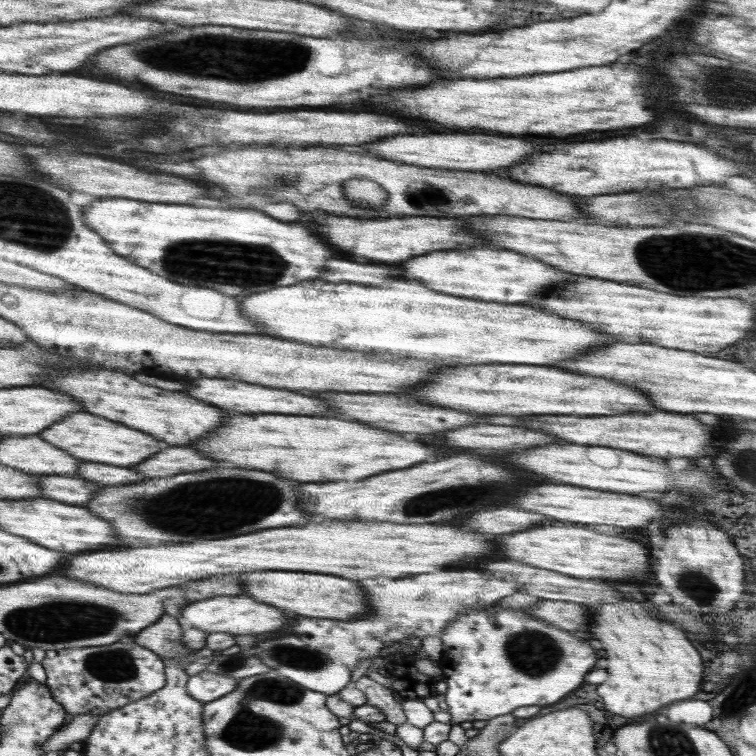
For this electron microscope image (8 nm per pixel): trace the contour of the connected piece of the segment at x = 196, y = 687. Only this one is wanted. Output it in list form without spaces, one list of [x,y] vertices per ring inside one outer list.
[[[204,671],[189,676],[187,686],[186,690],[192,697],[207,703],[220,698],[220,696],[230,694],[232,690],[236,690],[238,679]]]

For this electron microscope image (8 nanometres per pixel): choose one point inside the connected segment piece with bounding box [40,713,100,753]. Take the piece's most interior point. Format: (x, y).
(78, 728)

